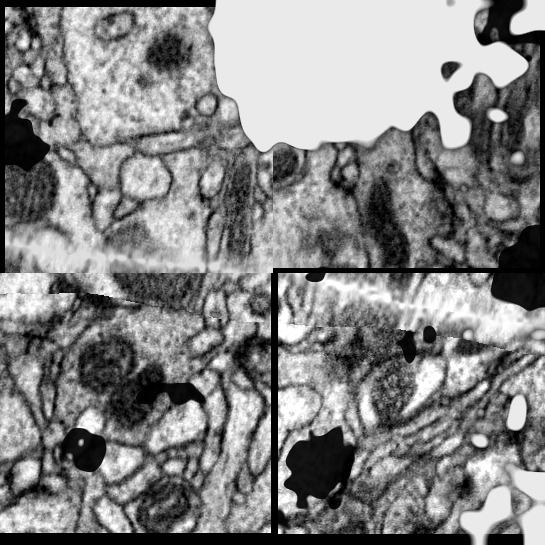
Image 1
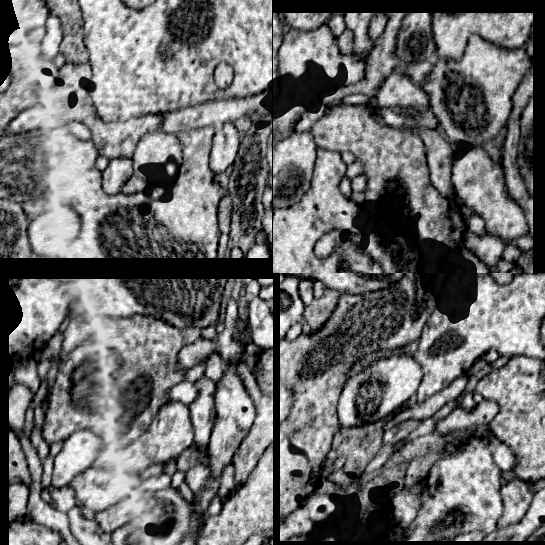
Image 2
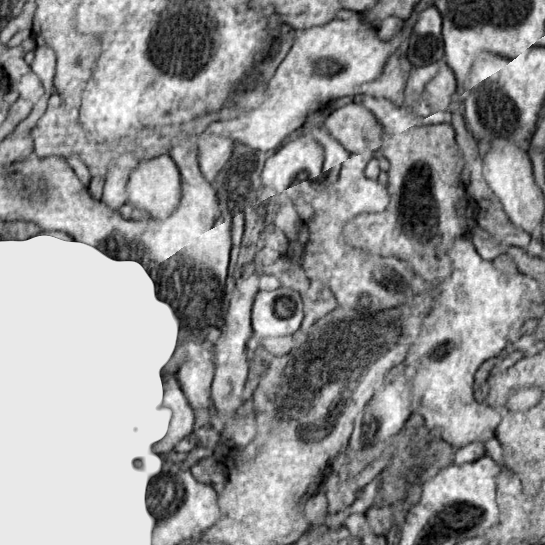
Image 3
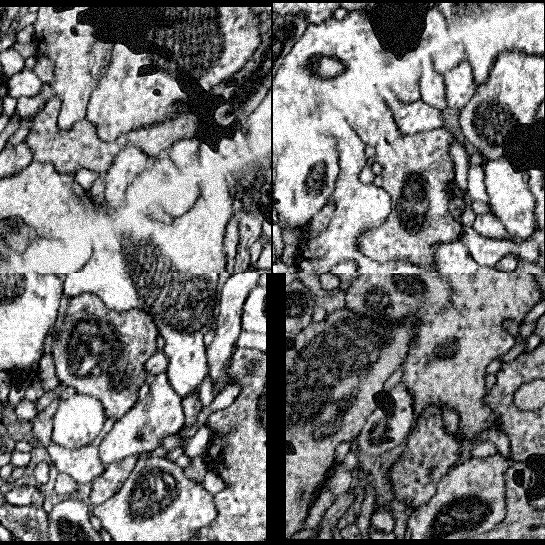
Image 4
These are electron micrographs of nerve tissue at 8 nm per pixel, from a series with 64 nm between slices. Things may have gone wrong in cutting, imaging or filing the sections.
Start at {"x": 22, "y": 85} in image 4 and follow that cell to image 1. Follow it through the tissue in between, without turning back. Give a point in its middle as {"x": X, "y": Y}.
{"x": 41, "y": 102}

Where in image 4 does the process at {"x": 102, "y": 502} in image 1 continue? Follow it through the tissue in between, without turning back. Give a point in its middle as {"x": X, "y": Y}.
{"x": 65, "y": 485}

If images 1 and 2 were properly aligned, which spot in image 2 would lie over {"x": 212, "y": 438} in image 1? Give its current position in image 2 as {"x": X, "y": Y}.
{"x": 199, "y": 452}

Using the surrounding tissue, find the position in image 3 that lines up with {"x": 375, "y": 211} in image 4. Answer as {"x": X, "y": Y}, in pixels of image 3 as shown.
{"x": 378, "y": 205}

